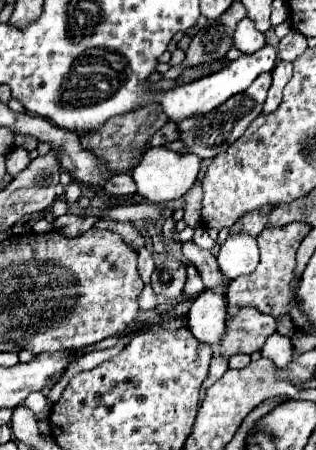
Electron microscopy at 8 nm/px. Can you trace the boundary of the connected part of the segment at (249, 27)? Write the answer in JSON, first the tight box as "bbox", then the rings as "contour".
{"bbox":[234,17,266,53],"contour":[[[244,17],[234,33],[234,47],[244,53],[256,53],[262,45],[266,45],[266,35],[260,33],[248,17]]]}

